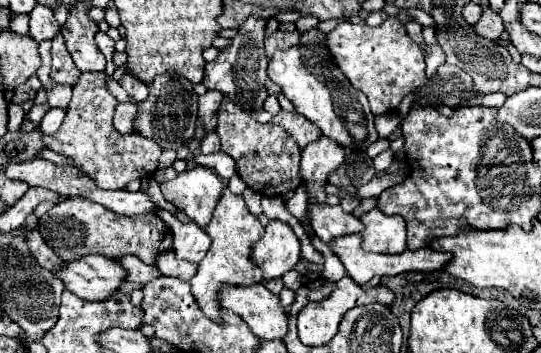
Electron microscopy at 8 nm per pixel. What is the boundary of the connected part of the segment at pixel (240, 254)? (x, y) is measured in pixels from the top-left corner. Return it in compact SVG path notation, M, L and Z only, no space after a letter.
M223 189L223 197L219 199L219 205L213 211L213 217L209 225L205 227L205 233L211 237L211 247L203 261L199 263L199 269L195 277L191 279L191 293L197 299L199 307L207 317L213 321L219 321L219 299L217 293L223 285L253 285L263 279L263 273L251 263L251 243L263 237L263 225L257 217L249 215L247 205L241 195L231 193L229 189Z

